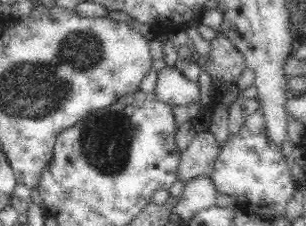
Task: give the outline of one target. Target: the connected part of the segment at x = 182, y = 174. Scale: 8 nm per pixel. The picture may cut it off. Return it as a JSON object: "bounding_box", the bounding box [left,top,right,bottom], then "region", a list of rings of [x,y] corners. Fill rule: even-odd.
{"bounding_box":[177,130,219,184],"region":[[[209,130],[197,131],[181,155],[177,166],[177,181],[188,184],[194,178],[211,178],[214,164],[218,159],[219,146]]]}

